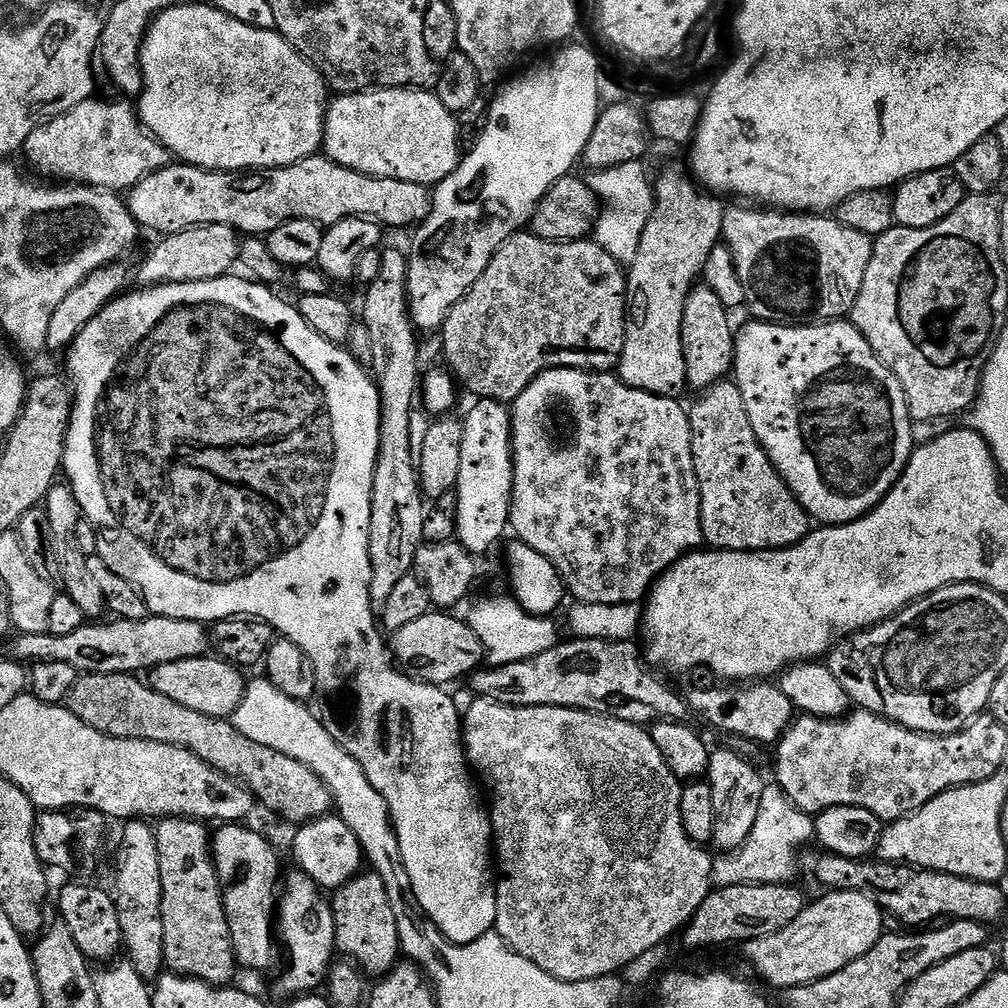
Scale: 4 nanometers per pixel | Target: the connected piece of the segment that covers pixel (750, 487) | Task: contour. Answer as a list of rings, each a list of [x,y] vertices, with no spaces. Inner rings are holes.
[[[721,382],[701,396],[704,397],[690,408],[690,419],[694,470],[700,487],[700,525],[705,541],[713,549],[730,552],[792,548],[802,542],[810,531],[810,517],[796,501],[796,495],[786,486],[786,482],[776,473],[764,447],[758,442],[754,426],[750,426],[750,418],[746,414],[746,402],[742,402],[742,390],[738,390],[734,382]]]

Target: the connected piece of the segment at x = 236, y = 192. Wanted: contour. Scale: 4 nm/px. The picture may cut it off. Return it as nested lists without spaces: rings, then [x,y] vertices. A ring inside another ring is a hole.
[[[323,154],[307,156],[288,168],[266,168],[251,172],[211,172],[205,168],[196,168],[192,164],[172,162],[168,167],[151,172],[149,176],[142,178],[142,182],[135,184],[127,193],[126,203],[141,229],[148,231],[149,228],[152,232],[160,232],[161,237],[173,236],[182,230],[201,228],[204,224],[224,224],[237,233],[248,232],[244,234],[260,238],[273,232],[287,220],[309,220],[327,226],[342,222],[351,216],[364,216],[367,220],[375,220],[385,229],[411,229],[423,224],[432,210],[432,197],[425,185],[364,176],[361,172],[336,164]]]

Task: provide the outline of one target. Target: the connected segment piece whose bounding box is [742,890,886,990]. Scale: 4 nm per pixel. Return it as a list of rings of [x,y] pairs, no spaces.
[[[839,890],[829,891],[816,904],[816,912],[812,906],[805,907],[802,914],[790,926],[786,926],[775,936],[751,940],[749,944],[743,945],[742,952],[746,959],[752,963],[752,968],[772,988],[789,988],[795,990],[804,984],[813,984],[854,962],[862,954],[866,954],[885,935],[884,920],[885,913],[870,896],[861,892],[841,892]]]

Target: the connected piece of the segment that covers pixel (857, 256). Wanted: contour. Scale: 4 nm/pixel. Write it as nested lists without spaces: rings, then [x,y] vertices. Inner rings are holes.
[[[744,206],[748,208],[731,208],[729,207],[724,213],[724,221],[722,222],[722,240],[723,243],[730,250],[730,254],[734,258],[734,266],[738,270],[738,278],[742,282],[742,290],[744,291],[744,303],[746,305],[747,311],[752,311],[757,321],[767,322],[770,324],[786,324],[789,326],[799,325],[801,322],[840,322],[845,319],[851,313],[854,302],[858,298],[858,294],[862,290],[862,282],[866,278],[866,266],[870,266],[870,258],[872,257],[872,245],[874,243],[873,237],[862,234],[858,230],[850,230],[846,226],[842,226],[839,220],[835,218],[829,218],[824,214],[793,214],[787,210],[761,210],[756,206]]]

